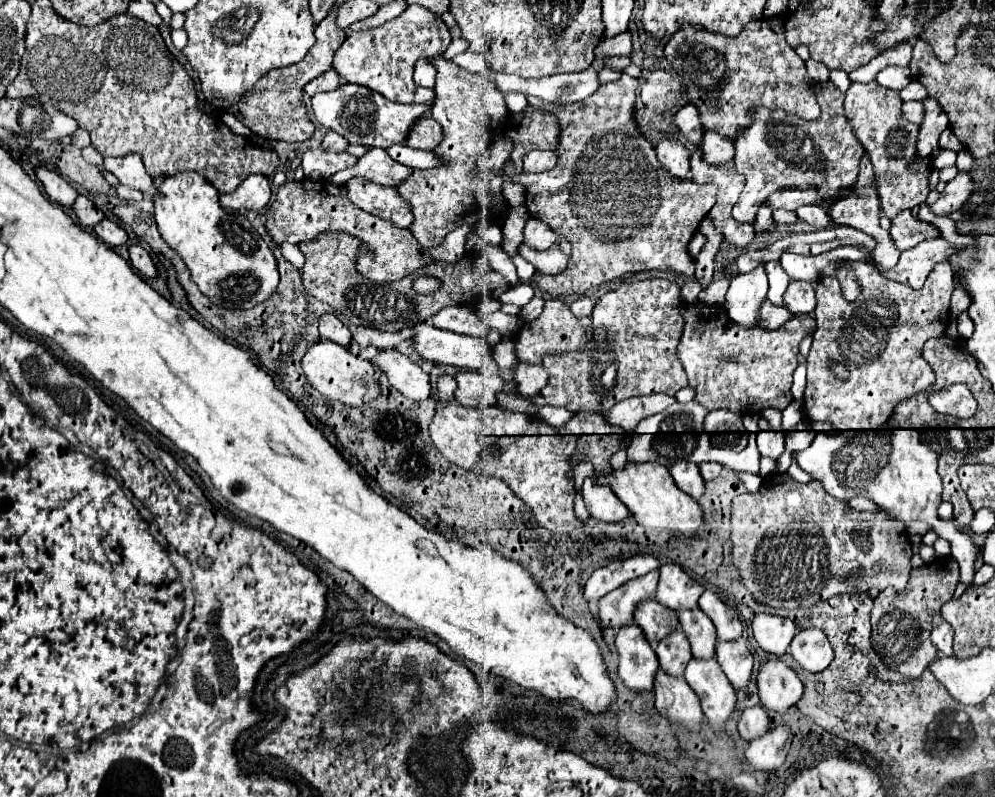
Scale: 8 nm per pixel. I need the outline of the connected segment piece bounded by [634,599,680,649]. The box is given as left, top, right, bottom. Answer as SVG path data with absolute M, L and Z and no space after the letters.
M656 599L642 601L642 605L638 605L638 609L634 611L634 623L640 625L652 649L656 649L658 641L680 625L676 611L666 609Z

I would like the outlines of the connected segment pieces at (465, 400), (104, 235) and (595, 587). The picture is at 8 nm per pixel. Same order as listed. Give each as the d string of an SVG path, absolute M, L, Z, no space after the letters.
M458 371L455 398L463 406L488 407L496 405L496 393L502 391L504 381L486 371Z
M108 219L100 221L100 225L94 227L94 233L98 235L98 239L102 239L106 245L112 245L112 247L116 247L116 245L124 245L126 239L128 239L126 231L124 231L122 227L118 227L116 223L108 221Z
M634 555L622 561L610 561L608 565L592 571L590 579L584 585L584 597L586 601L600 601L612 589L658 567L658 559L652 555Z

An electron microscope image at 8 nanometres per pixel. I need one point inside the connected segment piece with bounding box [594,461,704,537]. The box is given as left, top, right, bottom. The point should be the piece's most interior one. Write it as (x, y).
(647, 489)

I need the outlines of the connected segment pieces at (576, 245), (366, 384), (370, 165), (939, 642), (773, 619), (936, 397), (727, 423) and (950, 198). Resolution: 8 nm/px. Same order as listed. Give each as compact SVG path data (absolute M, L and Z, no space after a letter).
M622 75L620 81L616 83L606 83L606 85L600 85L600 89L590 95L586 101L582 103L576 103L576 107L566 107L566 109L560 109L558 111L558 119L560 119L560 127L562 127L562 137L560 137L560 143L558 143L558 165L550 171L544 171L544 173L536 173L536 175L526 175L526 173L520 173L520 181L530 181L526 189L526 207L530 211L530 217L534 219L540 219L544 221L554 233L566 237L572 245L572 255L570 255L570 265L564 273L560 275L554 275L554 277L548 277L548 275L534 275L536 279L536 285L546 291L550 297L572 297L572 295L582 295L586 293L590 287L598 287L606 281L614 281L614 279L620 279L620 277L626 277L630 273L640 273L640 271L672 271L672 273L682 273L686 277L694 277L694 259L692 255L688 253L688 243L690 239L694 237L694 233L698 231L698 225L700 221L710 213L714 201L716 201L716 189L714 185L698 185L694 181L678 181L676 177L670 177L670 173L666 173L666 169L662 169L662 165L656 161L656 151L654 151L654 145L650 145L650 141L640 133L636 121L634 121L634 105L636 105L636 89L638 89L638 79L634 77L628 77L628 75Z
M318 341L308 349L302 359L302 369L314 389L318 389L328 399L338 399L350 407L362 407L378 397L380 385L376 381L376 369L370 361L354 357L346 347L332 341Z
M370 149L366 155L358 159L358 165L335 173L330 181L335 185L344 185L350 178L358 175L378 185L398 187L402 181L406 181L406 177L410 177L410 173L410 167L396 163L384 149Z
M940 613L934 615L932 623L934 623L934 629L932 629L930 637L932 637L932 643L936 645L938 653L940 655L952 655L952 635L954 635L954 631L950 629L950 623L944 621L944 617Z
M758 613L752 619L752 631L756 643L766 651L776 657L784 655L792 637L796 635L796 625L780 615L770 615L770 613Z
M950 385L946 389L934 391L928 397L932 409L936 409L942 415L952 417L972 417L976 413L976 399L972 397L970 389L966 385Z
M716 409L710 411L706 417L706 431L708 433L732 433L732 431L746 431L742 425L742 415L730 413L730 409Z
M968 171L958 173L948 185L946 189L940 193L940 199L932 205L934 215L948 215L956 209L962 207L962 203L972 195L974 191L974 181L972 175Z

